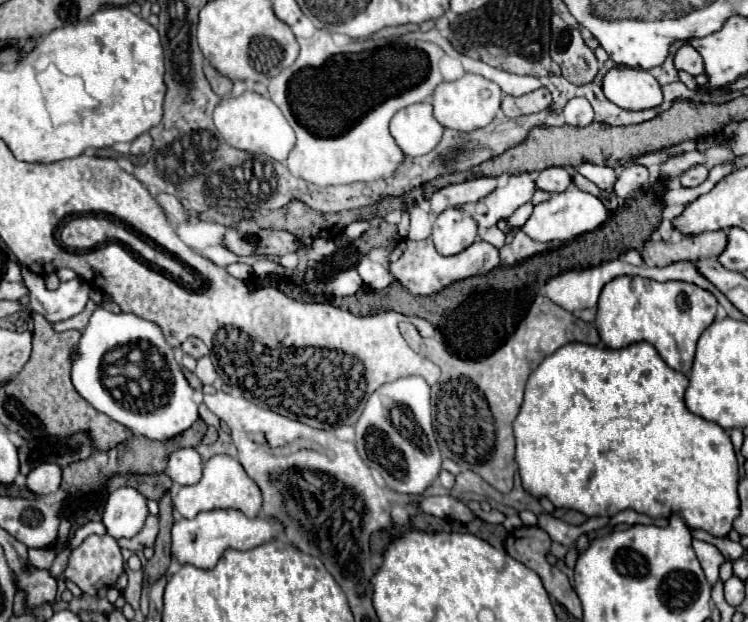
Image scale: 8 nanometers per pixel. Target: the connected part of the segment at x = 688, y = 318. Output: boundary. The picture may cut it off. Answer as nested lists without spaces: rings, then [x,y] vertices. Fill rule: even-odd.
[[[639,276],[611,280],[599,296],[595,326],[607,348],[619,350],[635,342],[649,342],[669,368],[689,374],[701,332],[709,328],[717,314],[717,298],[689,282],[655,282]]]

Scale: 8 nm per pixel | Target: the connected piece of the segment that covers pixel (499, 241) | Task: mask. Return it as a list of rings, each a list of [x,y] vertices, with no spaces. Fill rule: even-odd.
[[[491,226],[491,228],[485,232],[483,240],[485,240],[487,244],[495,246],[495,248],[503,248],[503,244],[505,244],[505,234],[503,234],[497,226]]]

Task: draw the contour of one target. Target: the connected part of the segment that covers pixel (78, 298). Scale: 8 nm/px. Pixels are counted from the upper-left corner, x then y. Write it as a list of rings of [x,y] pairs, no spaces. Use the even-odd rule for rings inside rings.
[[[27,266],[21,268],[21,278],[23,278],[23,286],[27,288],[27,296],[29,296],[27,306],[31,314],[41,314],[49,322],[59,322],[85,310],[91,288],[83,278],[61,282],[57,290],[47,290],[43,276],[33,274]]]

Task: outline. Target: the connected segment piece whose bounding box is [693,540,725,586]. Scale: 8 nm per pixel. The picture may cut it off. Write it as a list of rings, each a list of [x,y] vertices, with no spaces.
[[[693,540],[693,550],[697,554],[697,560],[705,572],[707,582],[713,586],[719,580],[719,568],[725,562],[725,556],[719,552],[717,546],[703,542],[703,540]]]

